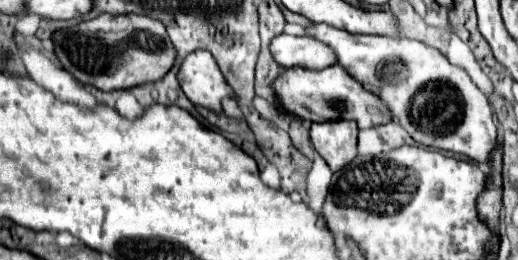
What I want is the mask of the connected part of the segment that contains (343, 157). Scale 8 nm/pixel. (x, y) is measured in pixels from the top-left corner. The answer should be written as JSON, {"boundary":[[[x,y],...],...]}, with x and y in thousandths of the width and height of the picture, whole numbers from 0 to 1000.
{"boundary":[[[680,462],[625,469],[598,485],[598,531],[610,585],[629,615],[641,662],[664,646],[687,608],[691,485]]]}

